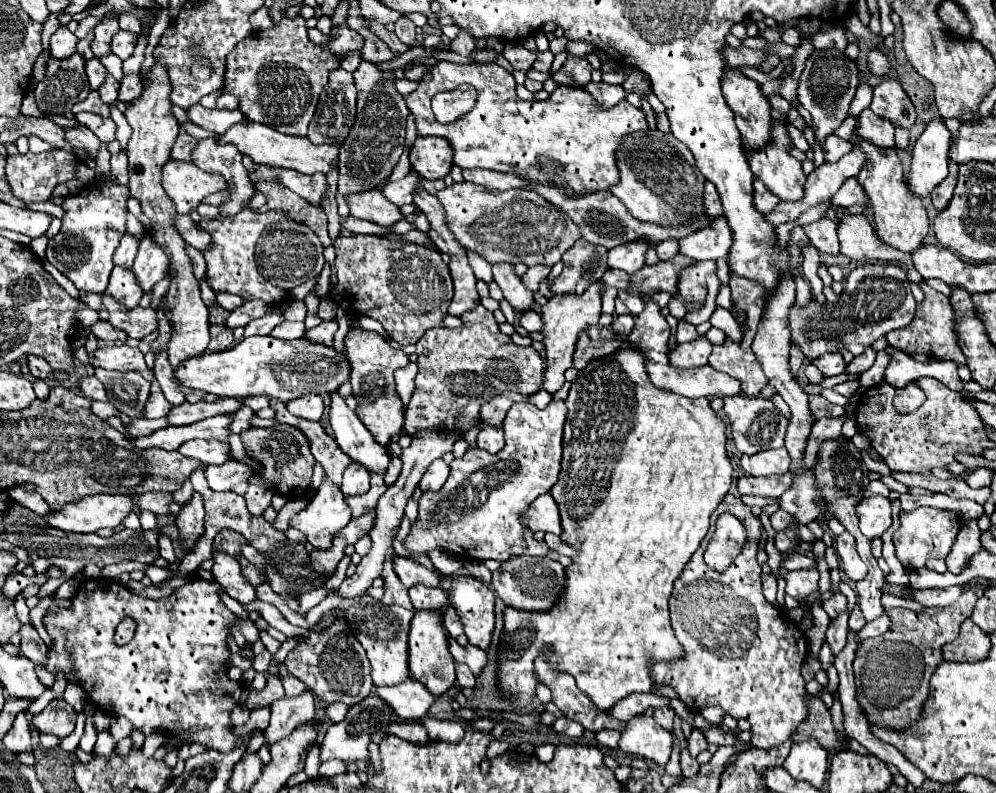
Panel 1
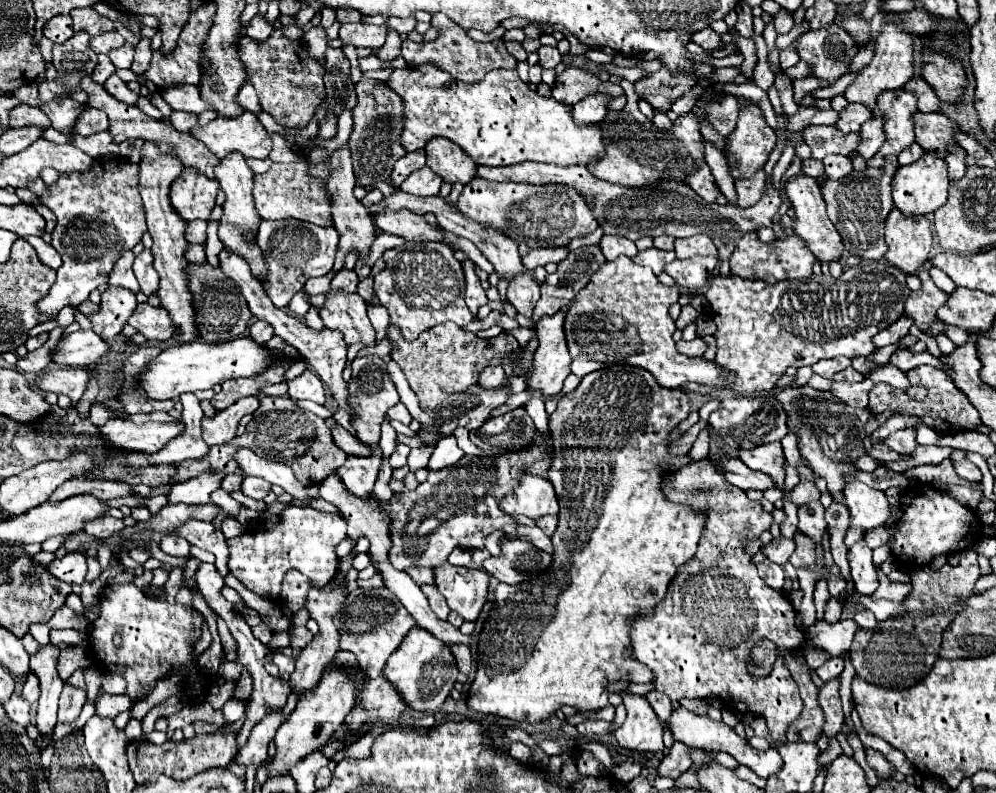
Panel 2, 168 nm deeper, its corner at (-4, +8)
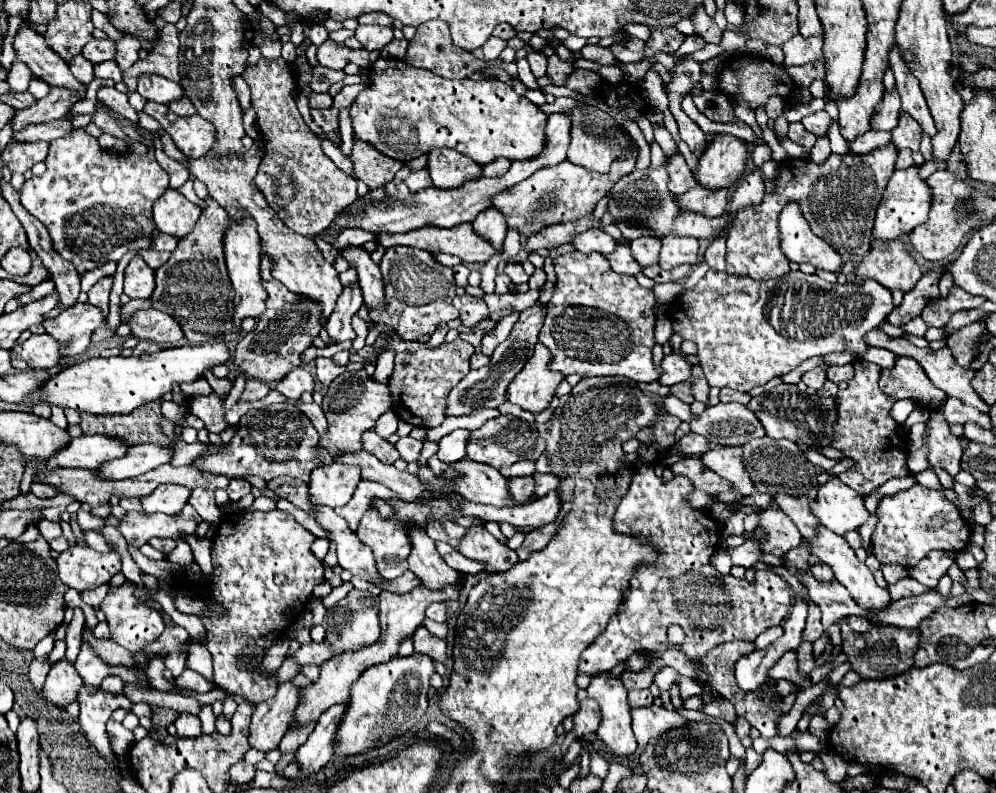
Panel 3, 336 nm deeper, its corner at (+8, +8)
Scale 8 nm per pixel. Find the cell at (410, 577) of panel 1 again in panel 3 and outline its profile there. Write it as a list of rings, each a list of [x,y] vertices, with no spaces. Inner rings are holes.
[[[406,570],[406,574],[402,574],[402,576],[396,578],[396,580],[384,580],[384,582],[380,584],[380,588],[382,588],[382,590],[388,590],[388,592],[394,592],[394,594],[406,594],[406,592],[418,588],[420,584],[422,584],[422,582],[418,582],[418,578],[416,578],[410,570]]]

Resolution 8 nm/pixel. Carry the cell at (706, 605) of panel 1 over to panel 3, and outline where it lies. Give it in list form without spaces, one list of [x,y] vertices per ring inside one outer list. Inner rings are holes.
[[[636,466],[632,474],[630,488],[626,496],[620,500],[616,514],[614,514],[614,532],[628,534],[634,538],[640,538],[640,542],[650,542],[658,550],[658,560],[650,566],[638,566],[630,578],[630,588],[622,596],[622,602],[616,610],[616,614],[610,618],[606,630],[582,652],[582,662],[578,662],[582,674],[598,674],[608,672],[616,664],[630,658],[634,652],[654,652],[662,654],[668,648],[676,648],[686,652],[690,658],[704,656],[708,650],[733,640],[755,641],[758,634],[764,630],[782,624],[786,614],[790,614],[790,606],[794,602],[794,590],[774,572],[758,572],[754,582],[738,580],[730,574],[722,576],[710,566],[710,556],[714,554],[718,542],[720,542],[720,530],[718,524],[708,518],[702,510],[682,508],[680,504],[686,504],[686,494],[694,492],[694,486],[684,476],[674,476],[670,482],[664,482],[658,478],[652,470],[652,466]],[[676,622],[686,632],[686,638],[680,646],[674,646],[666,638],[666,628]]]

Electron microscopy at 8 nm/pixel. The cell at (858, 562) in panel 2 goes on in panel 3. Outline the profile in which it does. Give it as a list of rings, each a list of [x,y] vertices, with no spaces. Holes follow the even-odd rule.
[[[818,524],[818,530],[816,530],[816,536],[814,538],[802,538],[802,542],[810,544],[810,550],[814,556],[820,558],[820,562],[828,564],[832,570],[834,570],[834,578],[844,584],[848,588],[848,592],[852,594],[852,600],[862,606],[866,612],[880,612],[880,610],[886,610],[886,606],[890,606],[892,598],[890,598],[890,592],[888,588],[880,588],[876,582],[874,582],[874,576],[872,572],[866,568],[864,562],[860,562],[854,554],[854,550],[848,546],[848,542],[834,534],[832,530],[826,530],[822,524]]]

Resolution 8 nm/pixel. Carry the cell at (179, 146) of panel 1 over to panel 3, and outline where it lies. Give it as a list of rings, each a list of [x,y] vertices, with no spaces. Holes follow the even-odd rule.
[[[180,98],[180,102],[178,100],[174,100],[174,102],[170,102],[168,104],[168,108],[172,110],[172,112],[176,112],[178,116],[190,116],[190,114],[196,114],[196,110],[194,110],[194,104],[188,100],[188,98]]]

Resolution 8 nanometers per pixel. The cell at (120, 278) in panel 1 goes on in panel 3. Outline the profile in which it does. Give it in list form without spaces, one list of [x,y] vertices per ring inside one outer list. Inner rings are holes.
[[[76,304],[74,308],[64,310],[52,320],[44,320],[42,326],[58,344],[62,344],[62,356],[84,354],[90,336],[98,324],[102,324],[102,312],[90,304]]]

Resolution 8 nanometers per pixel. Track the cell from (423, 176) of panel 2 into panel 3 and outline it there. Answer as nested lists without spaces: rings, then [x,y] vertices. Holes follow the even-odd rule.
[[[424,168],[424,170],[412,172],[404,182],[406,182],[406,186],[410,188],[410,192],[418,192],[418,190],[422,190],[422,188],[428,188],[428,186],[432,184],[432,178],[430,178],[428,170]]]

